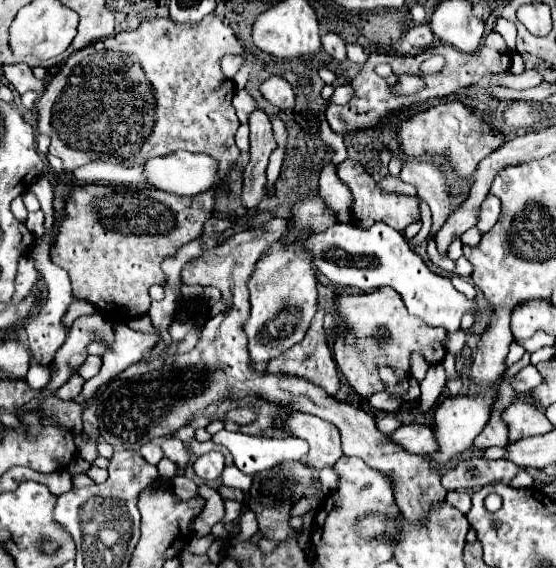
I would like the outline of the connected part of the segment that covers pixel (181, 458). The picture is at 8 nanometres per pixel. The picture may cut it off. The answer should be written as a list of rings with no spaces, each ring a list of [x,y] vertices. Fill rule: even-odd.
[[[166,437],[166,439],[162,441],[162,451],[164,451],[164,455],[166,455],[168,459],[172,459],[178,467],[184,467],[184,465],[188,463],[188,449],[186,449],[186,445],[184,445],[180,439],[176,439],[176,437]]]

